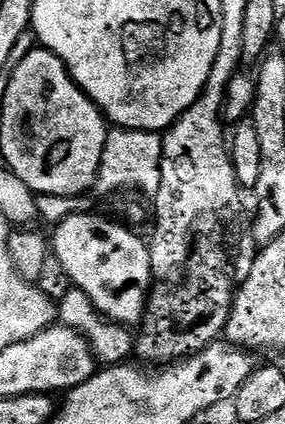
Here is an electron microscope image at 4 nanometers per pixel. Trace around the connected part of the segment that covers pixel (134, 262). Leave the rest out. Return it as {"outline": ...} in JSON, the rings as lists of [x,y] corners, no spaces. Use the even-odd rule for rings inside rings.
{"outline":[[[64,214],[64,219],[56,225],[55,236],[52,234],[49,239],[54,262],[55,259],[59,262],[60,269],[75,282],[72,284],[81,293],[85,293],[85,297],[89,297],[104,319],[124,325],[142,323],[147,300],[153,290],[148,240],[134,235],[130,226],[114,218],[102,219],[99,215],[83,214]]]}

